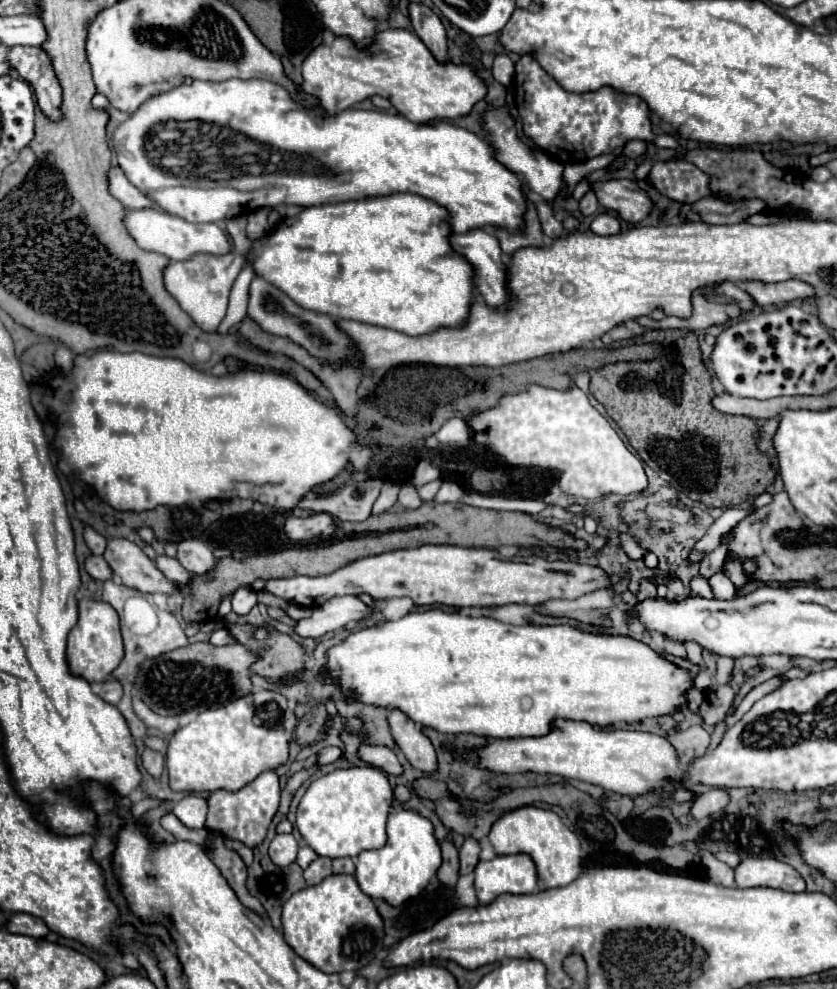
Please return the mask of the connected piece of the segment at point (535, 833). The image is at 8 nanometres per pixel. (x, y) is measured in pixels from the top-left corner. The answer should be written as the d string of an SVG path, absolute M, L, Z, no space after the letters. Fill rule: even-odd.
M526 805L520 809L508 811L492 825L488 839L496 855L512 855L512 853L532 855L538 867L538 879L542 883L542 889L568 885L578 877L582 869L580 867L580 841L552 809Z

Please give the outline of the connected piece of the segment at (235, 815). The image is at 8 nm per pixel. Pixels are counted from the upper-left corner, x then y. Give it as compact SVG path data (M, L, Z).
M274 771L260 773L252 783L242 787L236 793L228 791L214 791L208 797L208 817L206 817L206 829L222 833L224 837L232 841L240 841L248 847L258 847L266 839L268 827L278 811L280 803L280 785L278 775Z

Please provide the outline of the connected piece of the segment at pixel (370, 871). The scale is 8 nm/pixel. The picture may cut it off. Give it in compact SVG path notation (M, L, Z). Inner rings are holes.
M402 809L388 817L388 843L376 851L362 851L356 857L356 881L360 889L372 899L384 899L388 905L402 905L410 897L422 893L428 881L442 865L440 845L434 837L432 823L416 811Z

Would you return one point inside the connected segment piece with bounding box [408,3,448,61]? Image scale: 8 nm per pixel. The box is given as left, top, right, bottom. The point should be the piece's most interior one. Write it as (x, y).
(426, 23)

